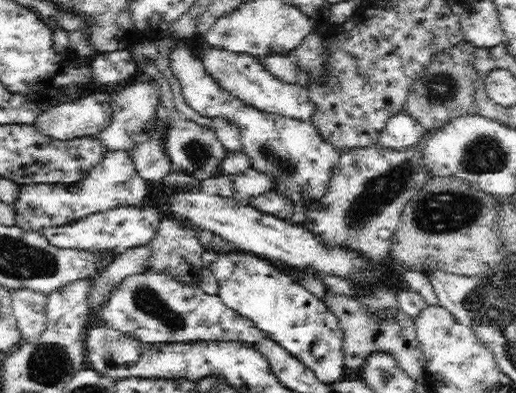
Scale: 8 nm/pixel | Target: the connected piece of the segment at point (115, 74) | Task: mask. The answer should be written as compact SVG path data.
M128 48L99 53L91 58L90 66L95 82L105 85L125 83L137 71Z

